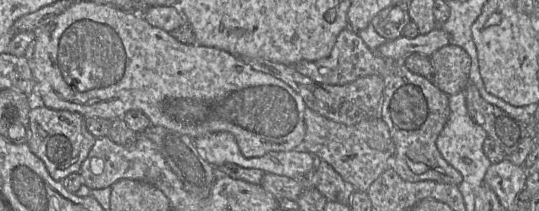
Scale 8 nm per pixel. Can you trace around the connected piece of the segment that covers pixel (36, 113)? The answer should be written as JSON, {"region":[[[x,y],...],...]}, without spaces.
{"region":[[[36,107],[29,113],[29,122],[31,135],[27,144],[44,162],[50,176],[62,181],[68,175],[78,173],[96,141],[86,127],[86,118],[78,112]]]}

